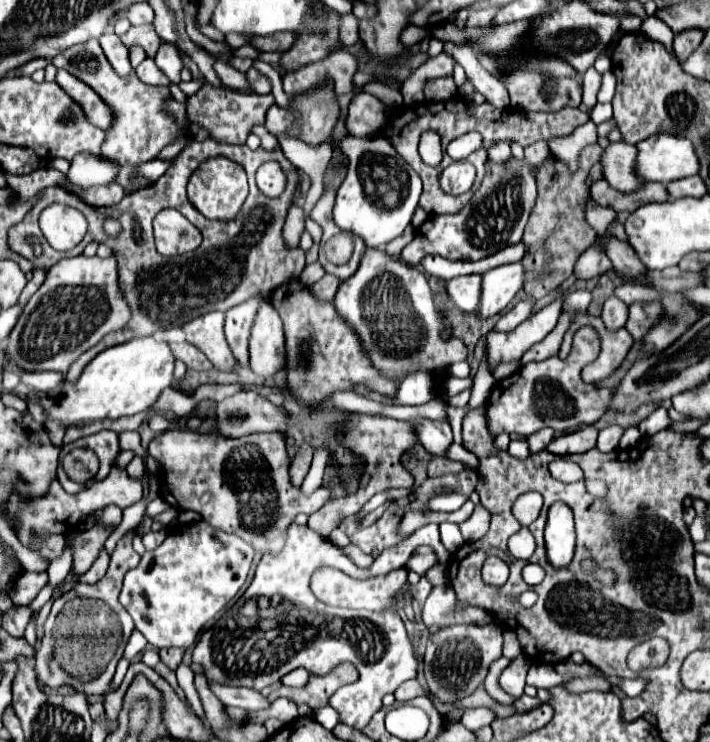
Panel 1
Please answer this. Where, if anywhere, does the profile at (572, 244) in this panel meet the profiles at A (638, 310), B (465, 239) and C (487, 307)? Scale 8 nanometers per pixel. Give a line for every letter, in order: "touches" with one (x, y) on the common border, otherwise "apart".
A: apart
B: touches (531, 210)
C: touches (525, 274)

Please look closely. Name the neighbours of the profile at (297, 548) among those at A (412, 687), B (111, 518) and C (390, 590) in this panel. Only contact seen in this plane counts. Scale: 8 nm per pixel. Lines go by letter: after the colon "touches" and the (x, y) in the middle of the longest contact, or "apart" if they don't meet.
A: touches (404, 682)
B: apart
C: touches (348, 576)

